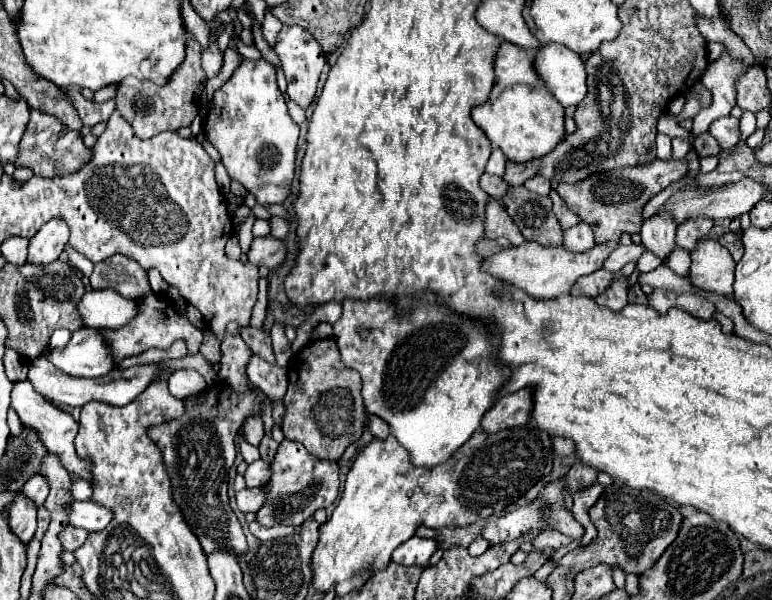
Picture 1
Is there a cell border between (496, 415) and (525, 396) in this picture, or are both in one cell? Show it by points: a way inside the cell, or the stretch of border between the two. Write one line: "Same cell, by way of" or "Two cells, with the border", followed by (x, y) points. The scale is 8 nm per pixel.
Same cell, by way of (512, 407)

